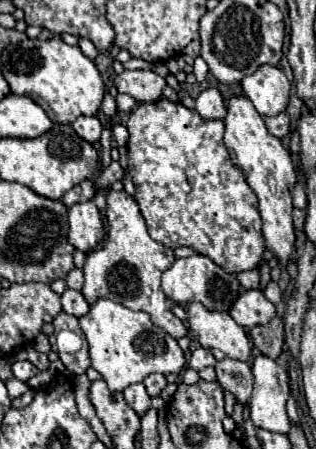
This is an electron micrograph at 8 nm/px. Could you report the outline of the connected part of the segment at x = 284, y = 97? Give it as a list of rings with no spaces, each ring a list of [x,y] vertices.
[[[261,65],[253,75],[247,75],[241,85],[243,93],[263,117],[283,113],[292,89],[285,73],[273,65]]]

